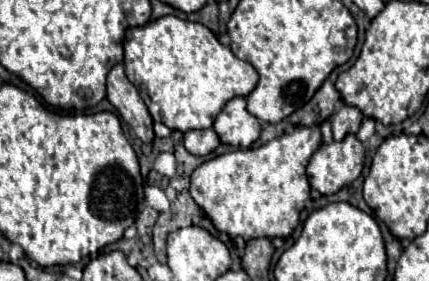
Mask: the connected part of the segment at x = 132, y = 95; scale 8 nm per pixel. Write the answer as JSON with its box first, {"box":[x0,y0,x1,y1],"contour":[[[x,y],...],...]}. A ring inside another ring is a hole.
{"box":[107,64,153,146],"contour":[[[123,64],[113,66],[113,70],[107,76],[107,98],[117,108],[119,116],[129,124],[129,128],[135,132],[135,136],[151,146],[153,144],[153,118],[139,98],[137,88],[127,80],[123,72]]]}

